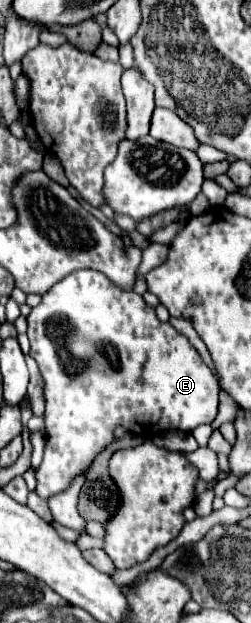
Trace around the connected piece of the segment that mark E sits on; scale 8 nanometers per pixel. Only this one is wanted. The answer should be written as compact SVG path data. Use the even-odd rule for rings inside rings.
M84 269L84 271L74 271L70 273L66 279L62 279L60 283L56 283L44 297L42 297L42 303L38 307L32 309L32 313L28 315L28 339L30 339L30 357L38 363L40 367L40 373L44 377L44 399L46 399L46 413L44 413L44 419L46 419L46 447L44 447L44 461L40 463L40 467L36 469L36 493L48 501L50 497L66 491L66 487L70 487L70 483L74 481L74 477L82 475L90 463L94 461L94 457L104 451L110 443L112 443L112 431L116 427L126 427L130 433L134 435L142 435L142 423L144 423L144 437L154 437L156 433L162 433L162 431L192 431L196 429L198 425L204 425L204 423L212 423L218 415L218 393L220 393L220 385L218 381L214 379L212 371L208 369L208 365L202 361L202 357L198 355L198 351L190 345L190 341L180 335L170 323L162 323L158 321L156 313L152 307L148 307L144 303L144 299L140 295L136 295L134 291L122 291L118 289L116 285L112 285L102 273L98 271L92 271L92 269ZM76 361L82 361L86 363L86 367L82 371L74 371L70 373L66 369L68 363L76 363Z

